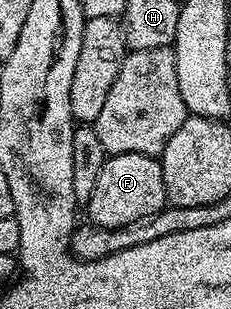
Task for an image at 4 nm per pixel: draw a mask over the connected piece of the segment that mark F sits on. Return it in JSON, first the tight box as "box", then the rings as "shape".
{"box":[87,153,167,229],"shape":[[[123,153],[106,158],[99,170],[95,189],[87,202],[88,222],[95,227],[119,229],[150,219],[167,206],[160,158],[143,153]]]}

